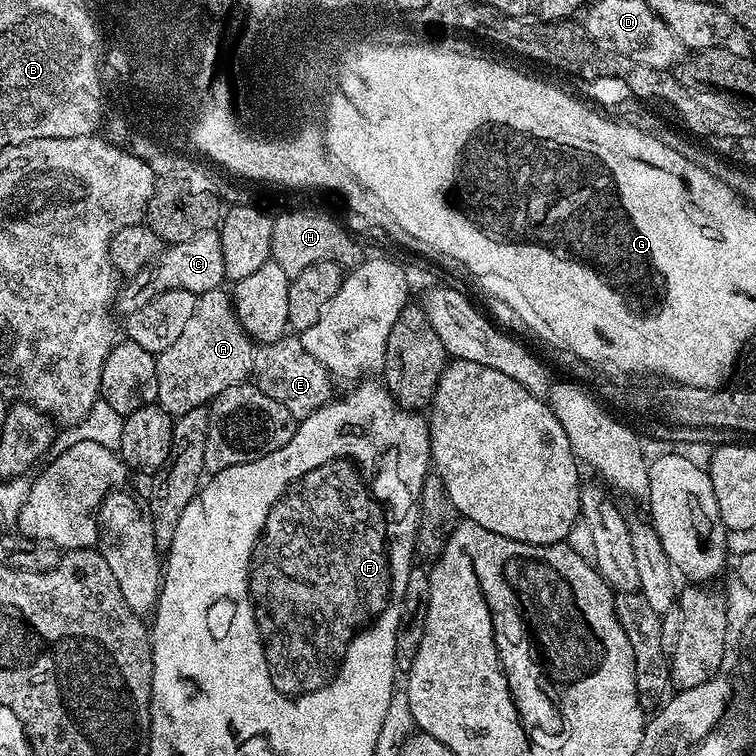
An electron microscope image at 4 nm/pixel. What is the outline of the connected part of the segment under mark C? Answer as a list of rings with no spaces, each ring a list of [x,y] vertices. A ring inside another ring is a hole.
[[[219,231],[203,232],[198,238],[190,238],[190,242],[169,244],[161,251],[158,259],[143,268],[137,276],[131,277],[128,284],[119,289],[115,307],[127,314],[138,310],[138,306],[146,306],[150,298],[162,294],[166,290],[185,288],[194,293],[214,290],[225,283],[224,244],[220,241]]]

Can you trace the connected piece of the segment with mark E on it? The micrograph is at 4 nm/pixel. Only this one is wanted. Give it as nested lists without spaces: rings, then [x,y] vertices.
[[[286,334],[278,342],[261,344],[253,351],[252,376],[262,394],[270,394],[274,402],[282,402],[282,406],[286,406],[286,410],[290,410],[290,414],[297,418],[314,414],[319,408],[330,403],[334,396],[332,373],[292,334]]]

